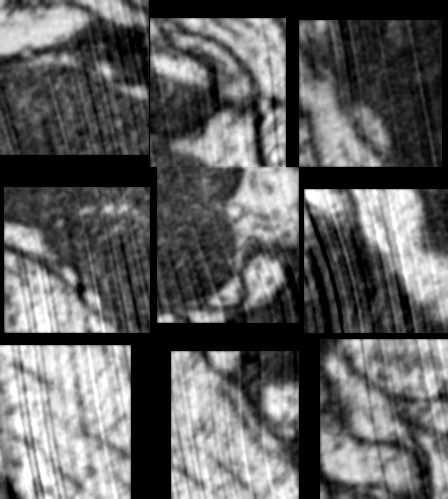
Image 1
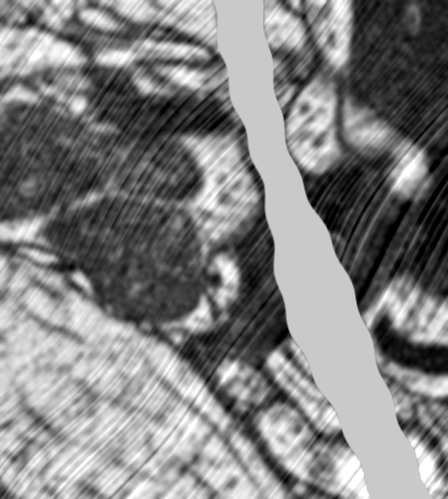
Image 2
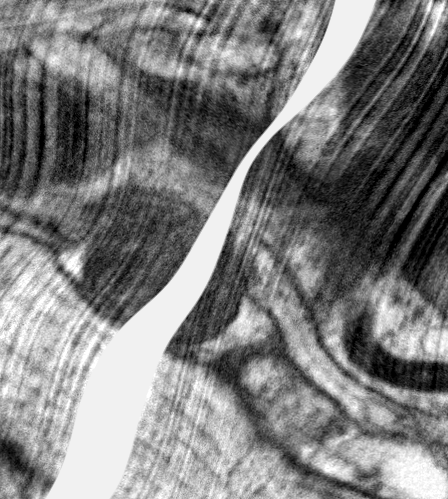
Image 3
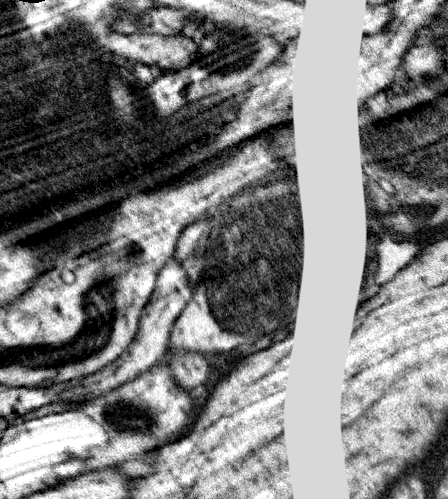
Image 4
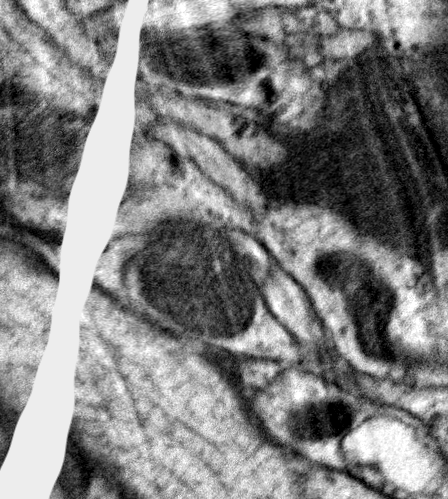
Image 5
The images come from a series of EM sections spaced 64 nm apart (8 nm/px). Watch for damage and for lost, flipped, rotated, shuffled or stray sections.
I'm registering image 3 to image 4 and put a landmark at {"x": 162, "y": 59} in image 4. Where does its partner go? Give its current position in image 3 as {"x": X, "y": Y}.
{"x": 249, "y": 63}

